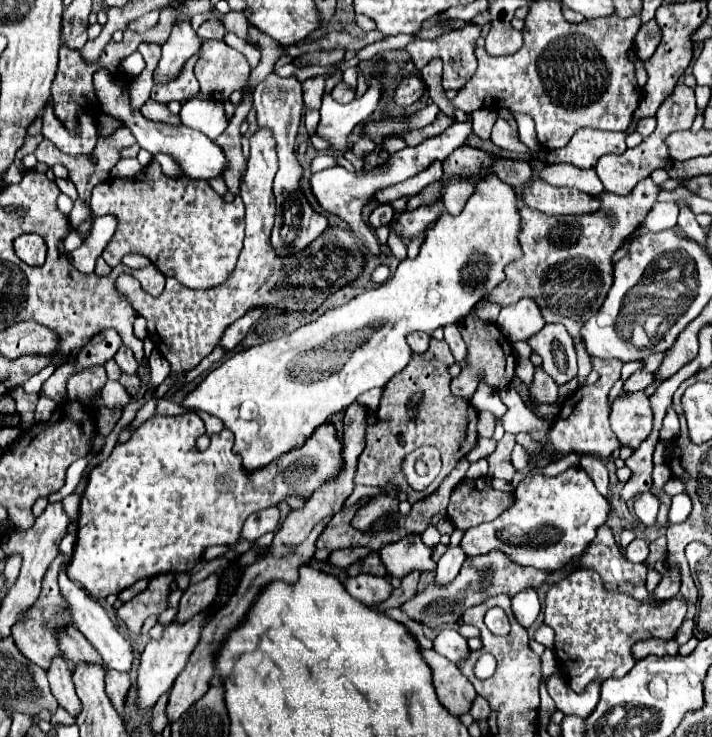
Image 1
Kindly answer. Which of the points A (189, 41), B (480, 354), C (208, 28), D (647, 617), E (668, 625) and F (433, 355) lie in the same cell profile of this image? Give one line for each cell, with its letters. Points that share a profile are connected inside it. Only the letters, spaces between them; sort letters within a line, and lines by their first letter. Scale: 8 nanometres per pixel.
A
B
C
D E
F

